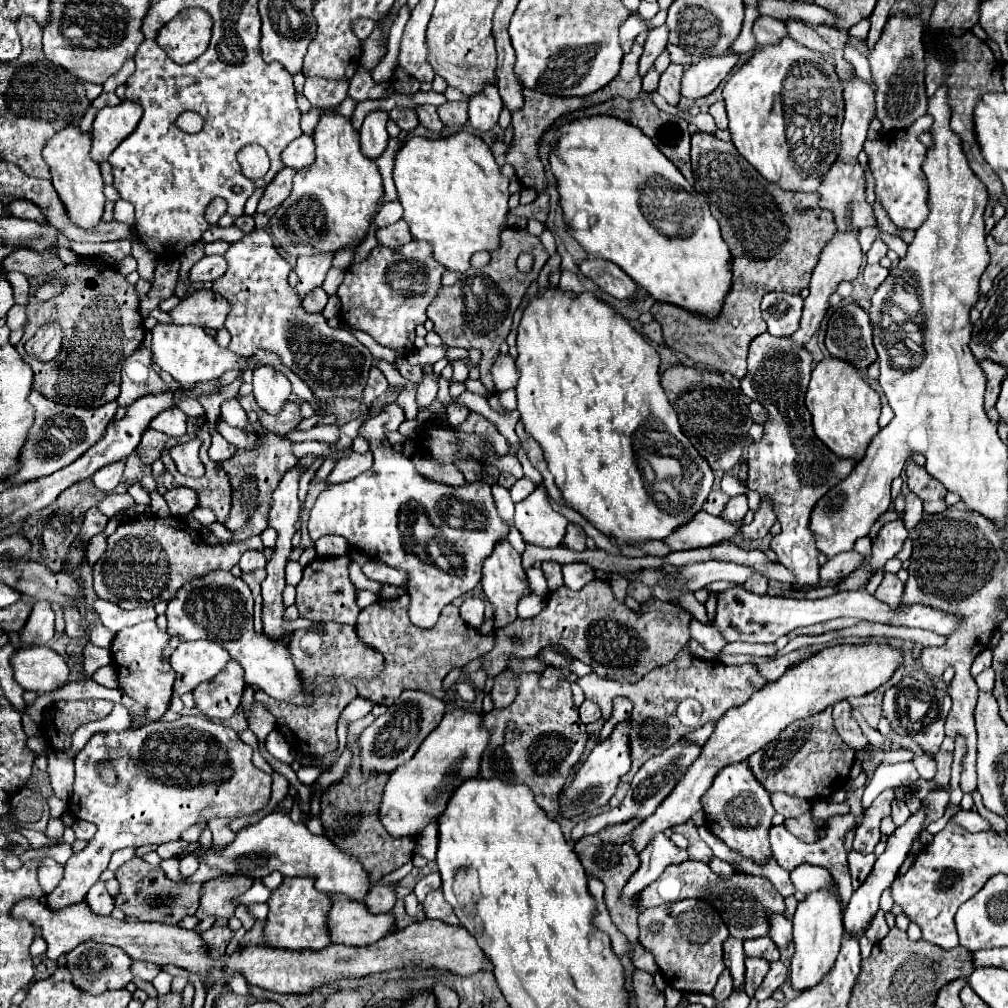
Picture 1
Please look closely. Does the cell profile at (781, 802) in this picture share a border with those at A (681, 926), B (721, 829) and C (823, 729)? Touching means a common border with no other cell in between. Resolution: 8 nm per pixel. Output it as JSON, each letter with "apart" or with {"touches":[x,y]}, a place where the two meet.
{"A":"apart","B":{"touches":[771,804]},"C":{"touches":[791,795]}}

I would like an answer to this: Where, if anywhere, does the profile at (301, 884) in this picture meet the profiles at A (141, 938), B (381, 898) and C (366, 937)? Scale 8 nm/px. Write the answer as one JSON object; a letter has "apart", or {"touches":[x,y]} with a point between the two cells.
{"A":{"touches":[296,950]},"B":"apart","C":{"touches":[328,921]}}

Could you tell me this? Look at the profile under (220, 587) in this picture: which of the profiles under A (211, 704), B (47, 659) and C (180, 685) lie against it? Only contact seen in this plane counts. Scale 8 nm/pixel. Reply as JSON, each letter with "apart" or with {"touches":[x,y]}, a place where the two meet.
{"A":{"touches":[241,667]},"B":"apart","C":{"touches":[210,641]}}

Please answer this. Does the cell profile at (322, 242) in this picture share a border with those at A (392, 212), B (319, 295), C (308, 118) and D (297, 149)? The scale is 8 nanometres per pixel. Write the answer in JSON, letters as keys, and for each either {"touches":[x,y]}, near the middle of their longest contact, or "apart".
{"A":{"touches":[375,214]},"B":"apart","C":{"touches":[318,121]},"D":{"touches":[314,154]}}

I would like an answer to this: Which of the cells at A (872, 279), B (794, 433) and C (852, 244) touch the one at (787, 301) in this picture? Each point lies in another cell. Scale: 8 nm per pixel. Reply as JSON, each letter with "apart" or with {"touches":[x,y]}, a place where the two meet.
{"A":"apart","B":{"touches":[777,336]},"C":{"touches":[800,318]}}

